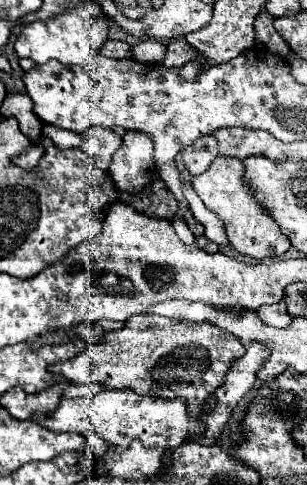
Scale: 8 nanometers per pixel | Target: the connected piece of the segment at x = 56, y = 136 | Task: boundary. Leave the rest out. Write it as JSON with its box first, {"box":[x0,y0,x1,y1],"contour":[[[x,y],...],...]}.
{"box":[43,125,83,149],"contour":[[[51,125],[43,127],[43,135],[49,137],[55,147],[59,149],[71,149],[71,147],[79,147],[83,143],[83,135],[77,131],[67,131],[67,129],[57,129]]]}

